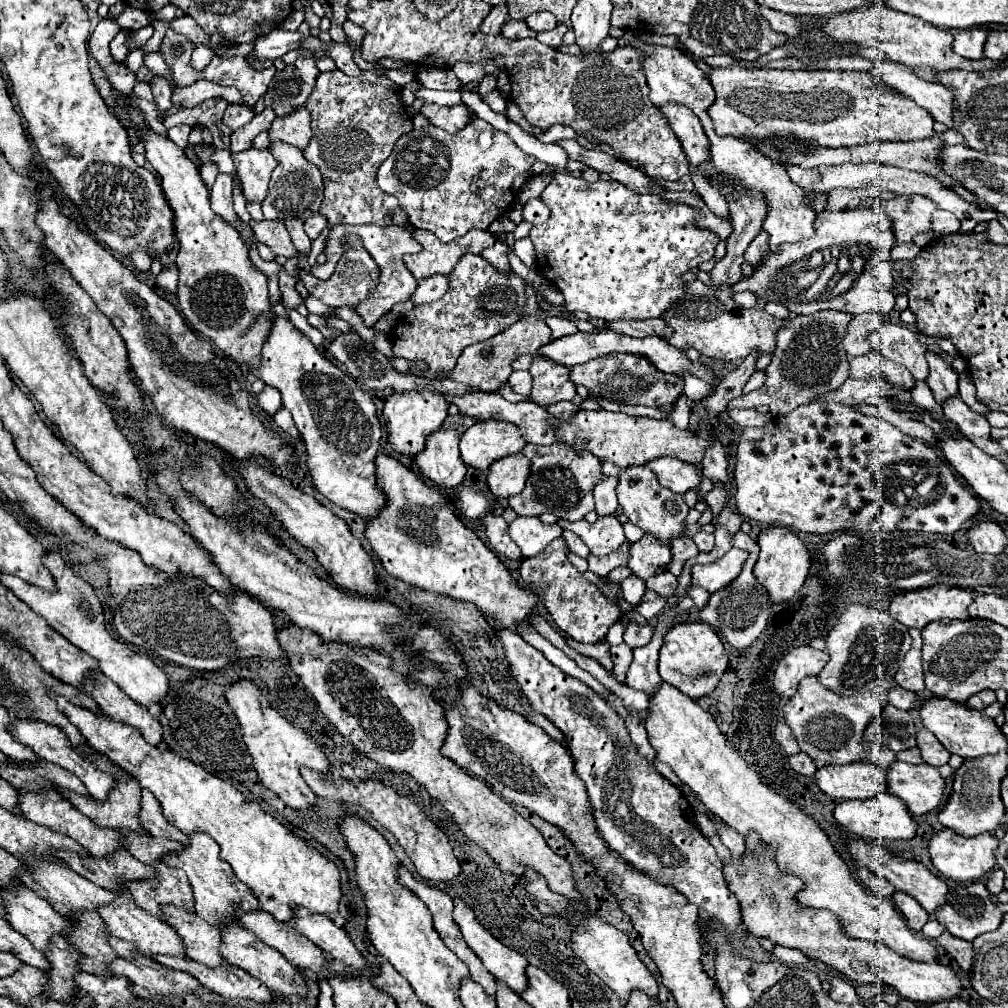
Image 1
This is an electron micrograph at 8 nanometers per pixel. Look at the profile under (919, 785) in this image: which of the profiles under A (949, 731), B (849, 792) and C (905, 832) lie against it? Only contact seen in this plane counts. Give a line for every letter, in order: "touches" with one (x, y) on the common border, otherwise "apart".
A: apart
B: touches (886, 781)
C: touches (903, 802)

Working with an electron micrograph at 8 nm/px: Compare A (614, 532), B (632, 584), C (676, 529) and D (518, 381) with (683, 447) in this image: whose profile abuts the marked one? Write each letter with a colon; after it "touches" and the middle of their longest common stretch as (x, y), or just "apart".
A: apart
B: apart
C: touches (634, 465)
D: apart

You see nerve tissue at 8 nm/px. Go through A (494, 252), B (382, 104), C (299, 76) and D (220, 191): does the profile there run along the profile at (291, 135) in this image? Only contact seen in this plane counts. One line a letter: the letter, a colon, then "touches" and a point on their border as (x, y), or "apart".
A: apart
B: touches (310, 127)
C: touches (291, 111)
D: apart

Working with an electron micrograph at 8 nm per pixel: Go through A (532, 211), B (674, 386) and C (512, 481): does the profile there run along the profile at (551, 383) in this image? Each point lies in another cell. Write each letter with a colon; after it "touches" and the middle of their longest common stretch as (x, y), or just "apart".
A: apart
B: touches (570, 377)
C: apart

